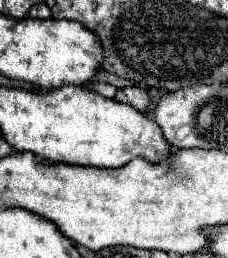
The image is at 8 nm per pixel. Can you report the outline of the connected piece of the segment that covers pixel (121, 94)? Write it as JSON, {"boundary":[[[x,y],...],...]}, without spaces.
{"boundary":[[[139,86],[121,88],[121,90],[117,92],[115,100],[117,100],[117,102],[125,102],[125,104],[129,104],[129,106],[141,110],[141,112],[147,112],[147,110],[149,110],[149,94],[147,94],[143,88],[139,88]]]}

